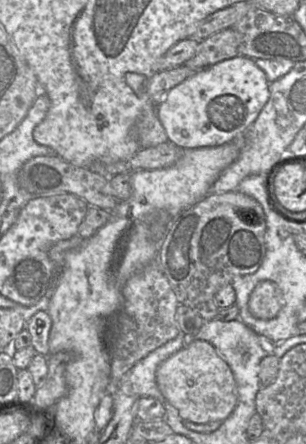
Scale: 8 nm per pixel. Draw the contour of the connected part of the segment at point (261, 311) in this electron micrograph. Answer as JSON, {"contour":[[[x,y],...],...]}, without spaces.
{"contour":[[[272,281],[259,282],[250,294],[248,308],[258,319],[269,320],[277,316],[284,305],[279,287]]]}

